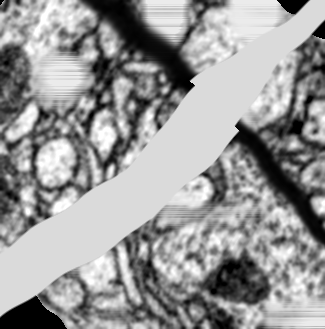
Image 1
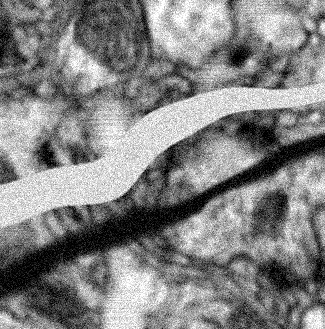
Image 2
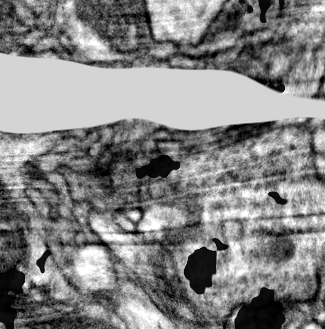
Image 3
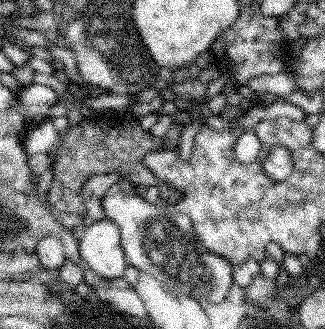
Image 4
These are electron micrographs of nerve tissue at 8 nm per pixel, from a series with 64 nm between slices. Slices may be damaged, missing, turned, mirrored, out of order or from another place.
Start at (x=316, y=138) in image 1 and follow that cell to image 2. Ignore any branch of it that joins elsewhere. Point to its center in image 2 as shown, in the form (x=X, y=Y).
(x=281, y=34)

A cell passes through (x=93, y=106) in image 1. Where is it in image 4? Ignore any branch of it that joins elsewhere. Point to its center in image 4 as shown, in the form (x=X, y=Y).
(x=99, y=186)

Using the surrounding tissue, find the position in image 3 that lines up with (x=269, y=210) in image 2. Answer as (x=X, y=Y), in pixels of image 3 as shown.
(x=274, y=254)

